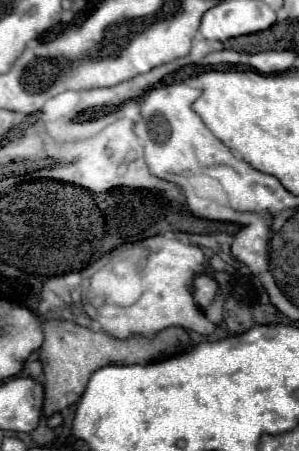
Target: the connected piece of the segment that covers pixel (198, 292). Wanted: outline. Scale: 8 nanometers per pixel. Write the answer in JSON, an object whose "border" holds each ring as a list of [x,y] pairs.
{"border":[[[210,274],[196,276],[194,282],[192,282],[192,296],[194,296],[196,306],[200,310],[206,310],[214,302],[216,290],[218,290],[218,284],[216,284],[216,280]]]}

